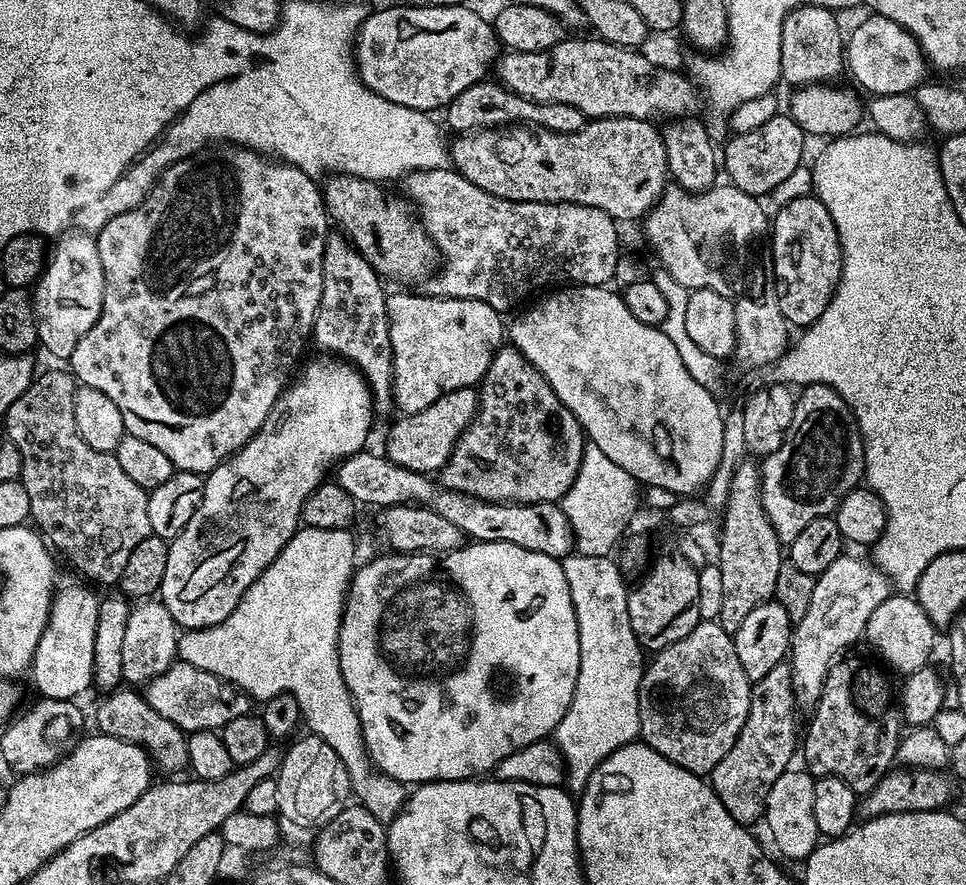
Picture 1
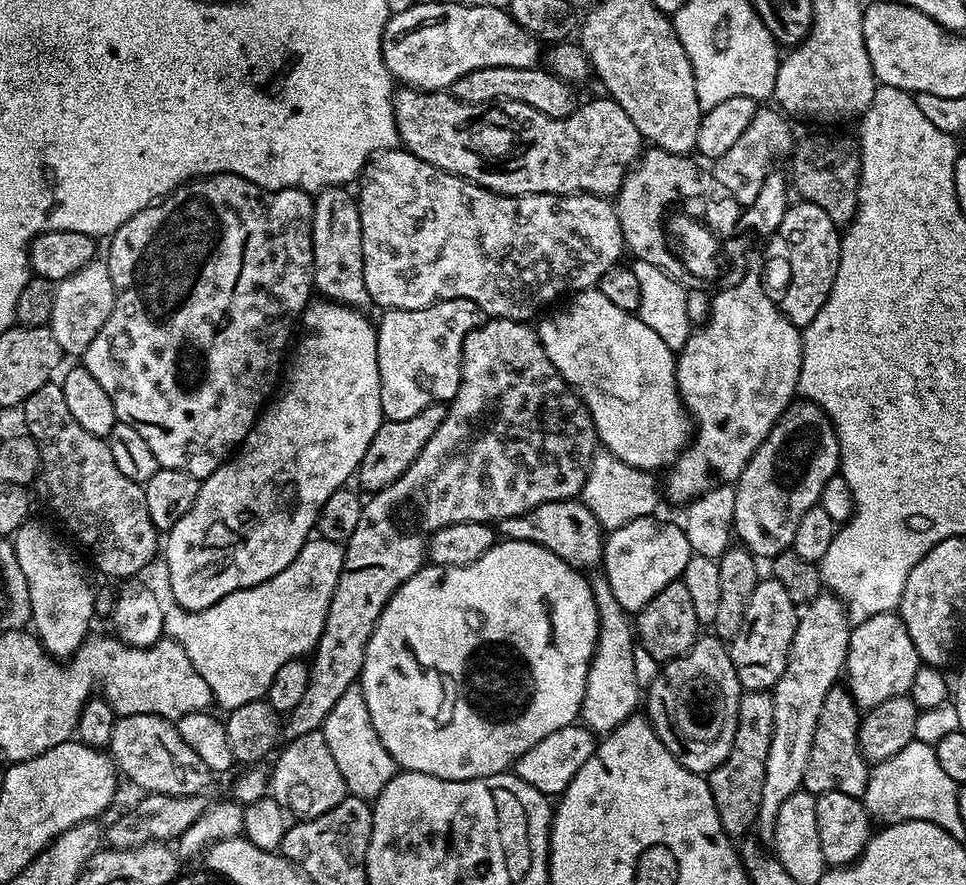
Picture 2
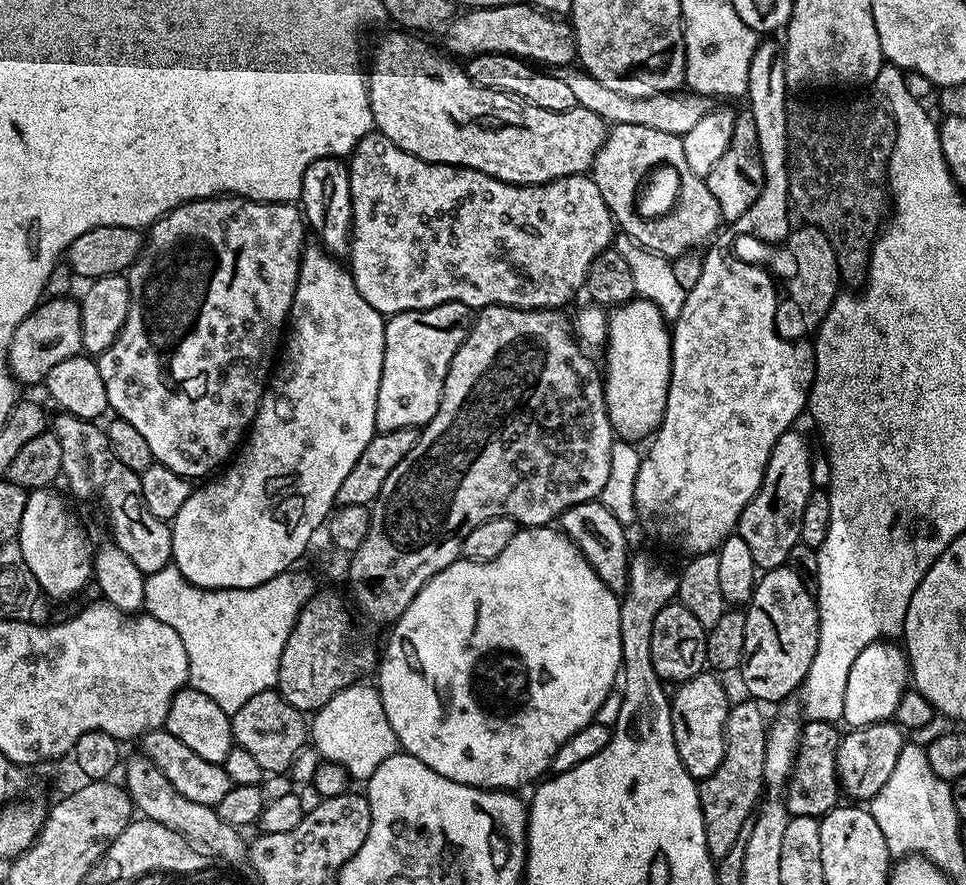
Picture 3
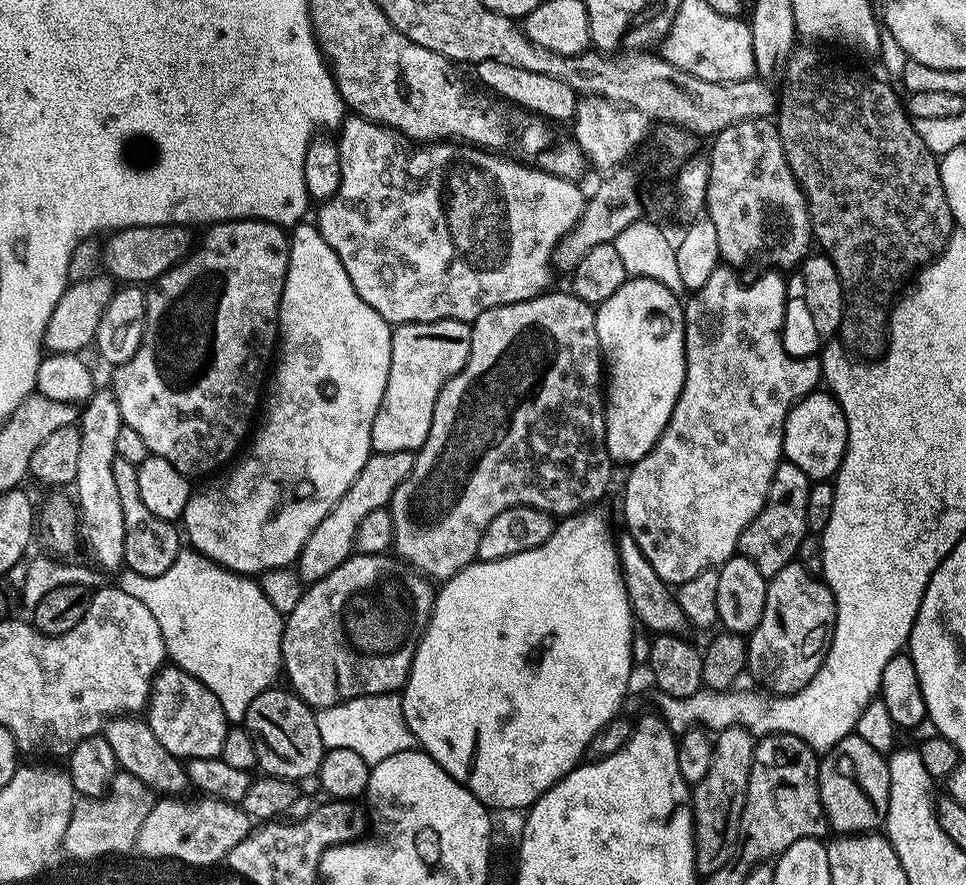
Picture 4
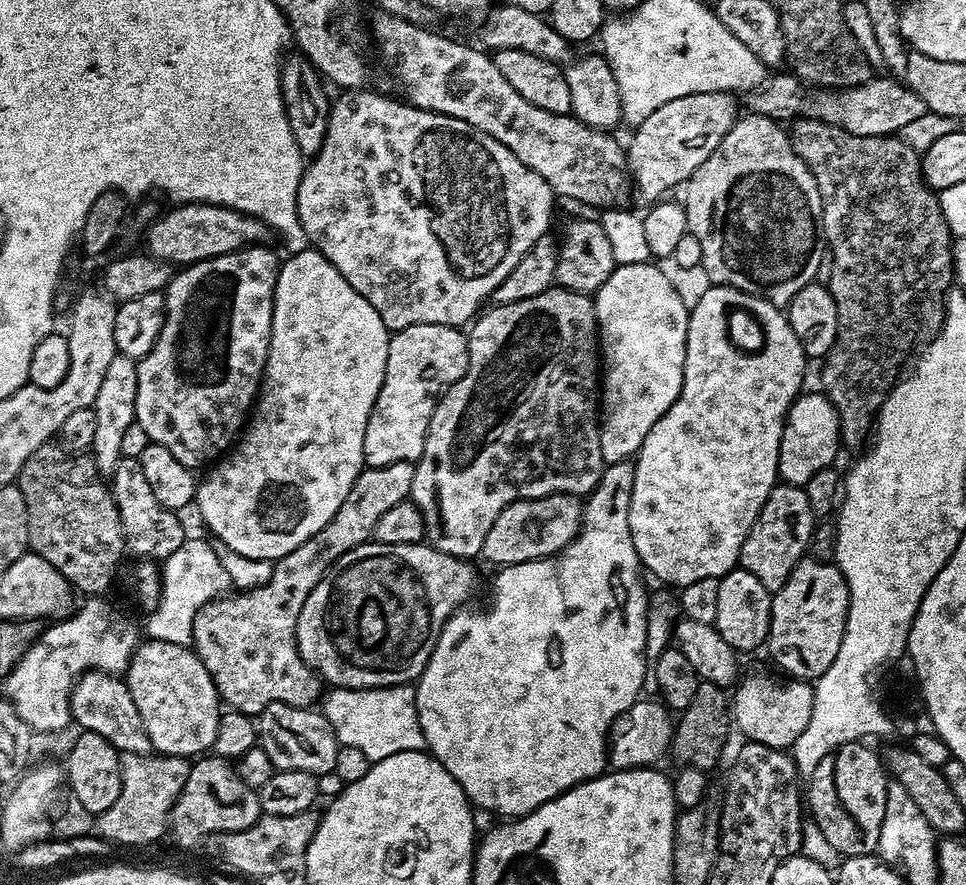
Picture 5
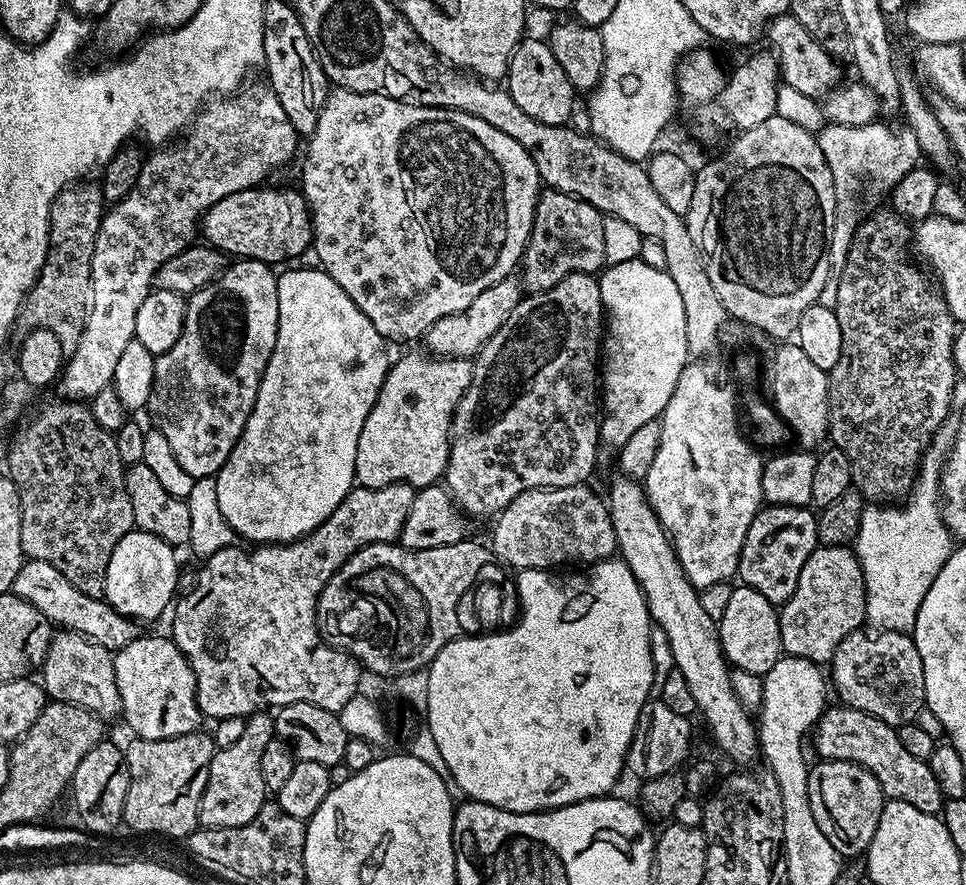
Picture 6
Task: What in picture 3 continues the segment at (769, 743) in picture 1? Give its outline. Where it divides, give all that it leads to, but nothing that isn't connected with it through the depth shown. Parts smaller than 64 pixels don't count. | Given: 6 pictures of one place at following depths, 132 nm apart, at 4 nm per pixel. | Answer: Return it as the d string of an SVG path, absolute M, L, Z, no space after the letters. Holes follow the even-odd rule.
M751 698L743 699L737 704L735 701L728 709L724 727L724 753L718 770L714 770L714 774L703 777L698 784L706 830L706 846L710 850L713 861L716 862L726 858L734 842L742 839L742 833L753 819L766 788L764 763L769 721L764 720L764 712L760 709L763 707L757 701Z

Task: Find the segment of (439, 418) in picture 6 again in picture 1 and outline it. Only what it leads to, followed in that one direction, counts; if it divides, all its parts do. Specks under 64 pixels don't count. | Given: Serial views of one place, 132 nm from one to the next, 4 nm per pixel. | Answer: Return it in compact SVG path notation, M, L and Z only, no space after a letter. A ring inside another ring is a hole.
M404 290L408 292L391 293L388 296L388 333L390 334L390 346L392 347L392 399L397 409L404 414L418 414L418 410L426 410L426 406L430 406L434 402L438 402L438 398L442 398L442 394L446 394L450 390L458 390L459 388L476 388L480 381L484 379L486 370L490 366L490 362L494 358L496 351L505 343L506 340L506 320L501 313L495 312L493 308L486 302L481 300L463 300L462 298L450 298L449 296L430 296L412 292L416 290Z

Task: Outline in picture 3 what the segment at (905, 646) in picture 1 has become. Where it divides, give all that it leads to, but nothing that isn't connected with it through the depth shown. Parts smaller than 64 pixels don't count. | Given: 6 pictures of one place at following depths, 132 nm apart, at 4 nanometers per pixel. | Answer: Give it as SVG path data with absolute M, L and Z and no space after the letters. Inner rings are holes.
M876 640L850 666L850 678L846 678L846 694L842 694L842 720L852 728L865 728L867 724L883 724L891 721L898 710L900 699L910 688L908 657L901 645L888 640Z

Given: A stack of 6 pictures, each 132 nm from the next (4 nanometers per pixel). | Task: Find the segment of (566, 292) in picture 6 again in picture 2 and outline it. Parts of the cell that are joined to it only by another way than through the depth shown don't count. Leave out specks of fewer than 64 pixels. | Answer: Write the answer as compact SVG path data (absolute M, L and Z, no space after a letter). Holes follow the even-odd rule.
M488 318L474 329L473 332L466 334L464 345L462 346L462 366L460 367L458 394L454 394L454 398L447 405L447 409L446 418L442 418L442 426L438 426L438 430L434 430L434 435L430 437L430 442L426 442L426 446L422 446L422 452L418 454L418 458L414 458L414 462L410 462L408 469L397 480L390 482L390 486L371 493L363 501L364 509L362 510L362 518L358 518L358 530L354 530L354 534L346 542L344 568L340 571L338 586L334 590L334 598L330 598L330 610L326 614L326 622L322 626L322 634L315 637L314 640L316 653L313 654L312 660L310 659L310 663L308 664L306 694L302 694L302 698L298 698L298 706L294 706L286 713L286 719L283 721L280 730L281 741L287 742L301 738L304 734L321 731L326 718L330 714L330 710L334 710L338 698L342 698L342 694L346 694L346 690L350 690L350 686L359 681L360 671L366 658L366 646L370 642L372 627L378 622L378 618L382 614L386 602L390 602L390 598L396 593L398 586L402 586L402 582L406 582L412 575L425 567L428 555L428 537L433 532L442 530L442 526L454 526L458 522L499 522L506 518L514 518L518 514L526 514L530 510L537 508L538 505L545 504L546 502L571 500L581 495L583 484L586 482L588 468L591 465L592 456L595 455L598 449L596 427L592 421L592 416L588 412L588 408L584 405L584 401L564 381L562 374L558 374L554 362L550 362L550 358L546 358L546 350L540 341L540 333L531 323L523 320Z

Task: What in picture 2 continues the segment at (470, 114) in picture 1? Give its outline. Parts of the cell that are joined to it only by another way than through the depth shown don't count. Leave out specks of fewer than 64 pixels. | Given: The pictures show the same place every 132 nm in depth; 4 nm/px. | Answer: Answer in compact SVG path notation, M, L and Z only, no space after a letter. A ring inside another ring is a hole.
M486 66L482 70L470 70L470 74L462 74L462 78L458 78L458 82L454 82L451 86L451 94L454 98L458 98L462 102L470 102L471 104L491 104L493 100L513 100L514 102L522 102L526 106L530 106L534 110L538 110L542 114L546 114L550 118L566 118L578 106L576 100L576 92L569 81L555 76L547 67L537 66L534 68L515 68L514 66Z

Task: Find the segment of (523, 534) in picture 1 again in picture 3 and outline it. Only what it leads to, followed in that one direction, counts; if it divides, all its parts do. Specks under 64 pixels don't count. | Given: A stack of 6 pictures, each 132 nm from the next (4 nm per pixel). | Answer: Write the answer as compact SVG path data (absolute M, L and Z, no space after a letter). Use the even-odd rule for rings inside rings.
M599 499L587 500L578 506L570 506L561 514L558 521L559 531L569 536L578 546L578 550L590 562L594 574L602 578L602 582L614 593L623 593L628 587L628 561L630 551L628 552L628 536L625 525L614 516L610 509Z

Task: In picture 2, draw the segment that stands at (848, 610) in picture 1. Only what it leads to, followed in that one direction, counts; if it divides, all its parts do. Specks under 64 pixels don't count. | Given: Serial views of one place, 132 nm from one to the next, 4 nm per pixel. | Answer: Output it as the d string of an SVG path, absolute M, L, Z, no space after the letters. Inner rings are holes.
M821 594L799 613L786 670L782 670L782 678L778 678L776 687L771 689L774 702L774 734L770 738L770 754L766 754L766 782L762 782L762 806L758 810L756 819L761 841L771 841L776 829L778 809L782 807L782 802L786 802L790 794L801 791L806 774L806 762L810 762L810 746L814 742L814 730L818 726L818 714L822 714L826 694L831 688L837 687L839 680L836 679L839 676L841 679L848 662L849 631L850 621L839 596Z

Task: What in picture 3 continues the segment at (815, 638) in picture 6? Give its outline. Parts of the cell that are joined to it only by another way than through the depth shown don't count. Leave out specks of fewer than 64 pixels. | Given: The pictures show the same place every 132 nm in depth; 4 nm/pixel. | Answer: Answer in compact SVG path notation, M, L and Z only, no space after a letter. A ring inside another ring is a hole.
M795 567L770 568L757 579L752 599L746 605L744 617L746 618L746 642L742 642L742 658L738 675L744 683L745 690L748 691L745 693L757 702L787 701L791 697L788 695L792 691L795 693L803 685L806 674L810 670L810 662L814 662L814 654L818 650L820 611L816 608L815 595L807 592Z

